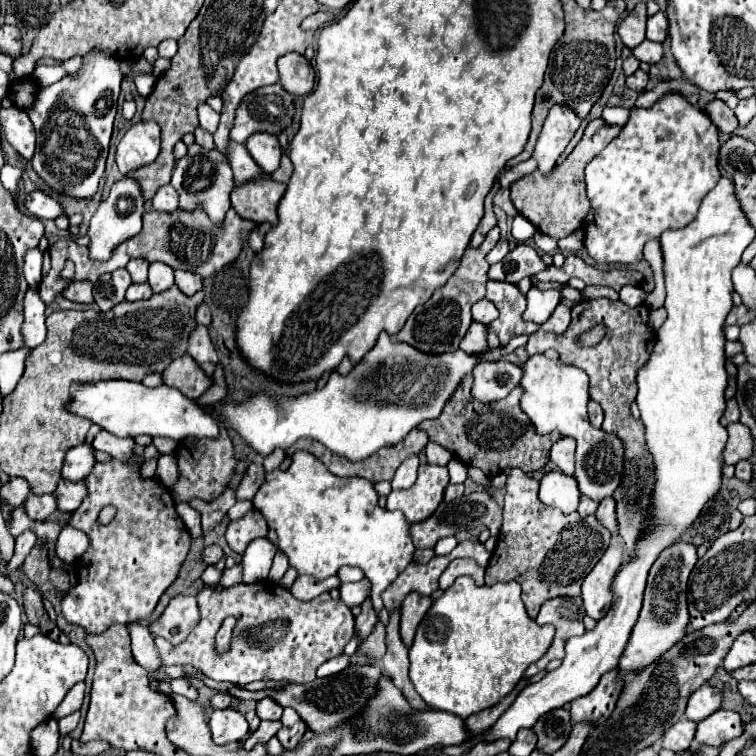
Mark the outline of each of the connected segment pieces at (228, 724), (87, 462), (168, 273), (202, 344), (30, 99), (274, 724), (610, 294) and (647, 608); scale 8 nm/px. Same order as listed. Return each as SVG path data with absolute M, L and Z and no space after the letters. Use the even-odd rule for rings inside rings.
M230 707L214 709L214 713L210 715L210 721L208 721L208 727L210 727L214 743L218 743L218 745L240 741L248 733L248 723L246 723L244 715Z
M78 445L76 449L70 449L64 457L64 465L62 465L62 479L64 481L82 481L94 467L94 449L92 445Z
M150 263L148 283L150 283L154 293L162 293L174 285L174 271L164 263Z
M198 325L190 333L190 337L188 337L188 355L198 363L198 367L208 377L212 377L212 373L214 373L214 369L218 365L218 355L216 355L216 349L212 347L208 329L204 325Z
M22 79L22 81L16 81L10 85L10 95L12 95L12 101L14 105L26 109L26 107L32 107L34 103L34 97L36 97L36 91L38 87L28 81L28 79Z
M262 721L260 727L244 741L244 749L250 751L256 743L266 743L278 733L278 729L280 729L280 721Z
M590 286L590 293L586 293L586 290L588 290L588 288L586 288L584 290L583 293L583 298L587 298L587 299L596 299L596 298L608 298L611 301L617 301L619 299L619 294L618 292L614 291L612 288L610 287L606 287L606 286Z
M682 539L676 541L676 545L664 549L664 553L660 553L660 557L654 561L652 571L648 573L648 585L644 591L644 605L640 617L620 657L620 671L624 675L638 673L642 667L656 661L662 653L666 653L672 645L676 645L686 635L686 625L688 625L686 589L688 589L688 577L696 561L698 561L696 547Z

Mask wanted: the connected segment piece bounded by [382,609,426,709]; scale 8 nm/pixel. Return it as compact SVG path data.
M394 609L394 611L390 611L390 619L386 625L386 655L382 657L382 669L388 677L392 677L394 685L404 691L404 695L408 697L412 707L426 709L424 701L414 691L414 685L408 677L408 667L410 667L408 647L400 639L398 625L400 625L400 609Z

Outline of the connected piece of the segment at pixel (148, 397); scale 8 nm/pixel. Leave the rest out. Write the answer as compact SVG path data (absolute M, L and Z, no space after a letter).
M96 381L96 383L72 383L70 389L70 413L84 417L98 425L100 429L116 437L168 437L182 441L184 437L218 437L218 425L210 415L204 413L204 407L198 407L196 401L184 397L178 389L160 385L156 389L144 387L136 381Z

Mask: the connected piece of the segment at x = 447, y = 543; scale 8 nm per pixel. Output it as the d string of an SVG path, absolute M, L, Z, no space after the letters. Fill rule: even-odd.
M446 537L446 539L440 539L440 541L436 543L434 551L436 551L436 555L446 555L446 553L450 553L456 545L458 545L456 537Z

